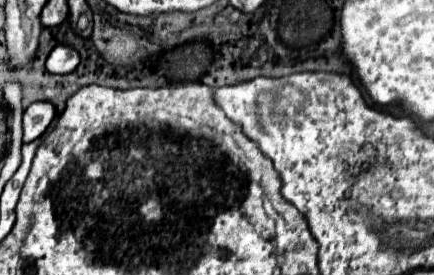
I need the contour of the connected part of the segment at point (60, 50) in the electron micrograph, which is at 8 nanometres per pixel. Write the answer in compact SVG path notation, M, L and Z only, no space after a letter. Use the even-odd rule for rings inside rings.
M57 45L47 57L47 71L53 75L67 75L77 65L79 65L79 53L65 45Z

